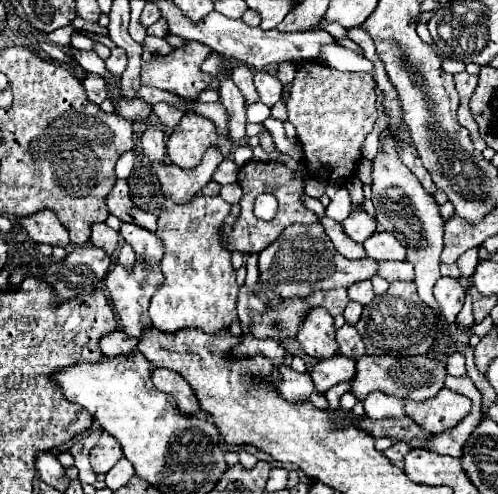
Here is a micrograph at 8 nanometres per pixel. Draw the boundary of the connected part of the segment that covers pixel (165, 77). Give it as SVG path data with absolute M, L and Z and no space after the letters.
M186 42L186 46L176 48L172 54L168 56L152 56L148 62L142 64L142 72L140 72L140 84L144 86L154 86L166 92L172 92L176 96L188 98L188 100L196 100L196 96L210 84L212 76L204 74L200 70L200 64L210 56L210 48L206 48L200 42Z

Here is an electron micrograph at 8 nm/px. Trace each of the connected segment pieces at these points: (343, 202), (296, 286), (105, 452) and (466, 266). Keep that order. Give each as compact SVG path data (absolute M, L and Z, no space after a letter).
M328 184L326 194L330 196L330 204L326 206L326 216L332 216L336 222L342 222L346 218L346 214L350 214L350 210L354 208L352 202L350 202L346 186Z
M320 222L312 226L288 226L280 238L262 250L258 254L258 270L260 270L260 282L270 288L280 300L292 300L292 298L308 298L314 292L330 290L330 288L348 288L354 282L368 280L376 274L378 262L370 258L362 260L348 260L340 256L328 236L324 234L324 228Z
M104 434L94 448L90 448L90 464L96 474L106 474L122 458L122 448L118 440L110 434Z
M472 248L472 250L464 252L464 254L456 260L456 264L458 264L458 268L460 268L460 280L462 280L462 284L466 284L466 280L474 274L474 268L476 268L476 264L478 264L478 250Z

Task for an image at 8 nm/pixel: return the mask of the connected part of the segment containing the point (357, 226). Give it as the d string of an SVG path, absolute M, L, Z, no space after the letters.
M356 208L344 222L342 222L342 228L344 232L354 240L354 242L364 242L374 230L376 230L376 224L372 220L372 216L368 216L366 210L362 208Z

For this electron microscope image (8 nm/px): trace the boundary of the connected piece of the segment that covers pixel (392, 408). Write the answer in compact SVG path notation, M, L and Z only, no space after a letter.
M372 392L364 400L364 410L368 418L384 420L384 418L406 418L404 400L402 398L390 398L380 392Z

